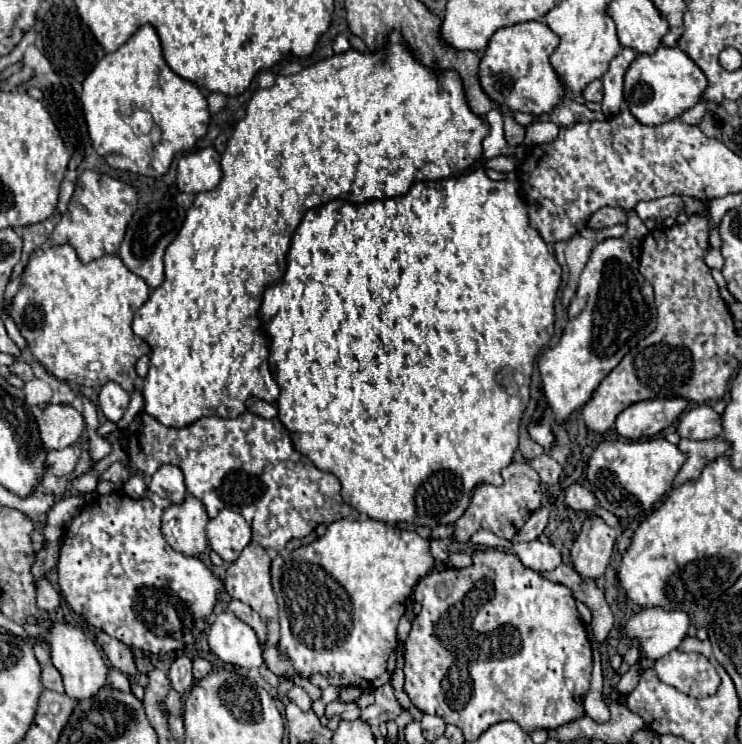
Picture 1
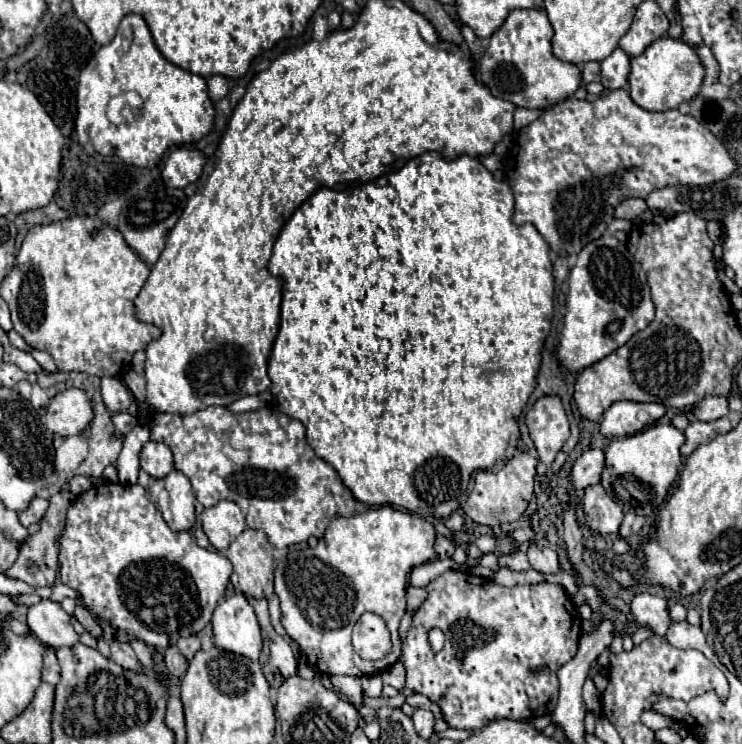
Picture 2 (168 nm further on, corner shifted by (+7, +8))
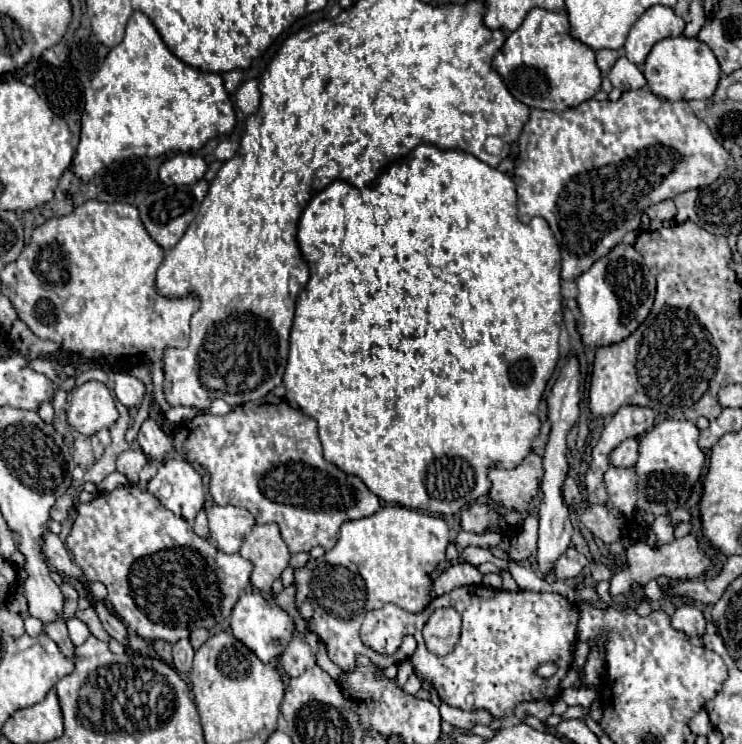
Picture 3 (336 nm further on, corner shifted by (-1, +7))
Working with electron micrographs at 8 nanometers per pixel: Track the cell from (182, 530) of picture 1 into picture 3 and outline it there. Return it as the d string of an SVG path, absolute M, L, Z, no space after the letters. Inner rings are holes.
M167 458L159 464L147 490L161 500L163 506L193 522L203 508L205 492L201 474L185 458Z

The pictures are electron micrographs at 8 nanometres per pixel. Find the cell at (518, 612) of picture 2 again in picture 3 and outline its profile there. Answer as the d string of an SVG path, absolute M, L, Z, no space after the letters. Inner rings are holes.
M463 586L455 588L449 594L443 594L429 602L423 612L413 614L413 620L409 620L409 634L415 636L417 640L417 650L413 656L413 666L419 678L431 680L435 686L441 702L461 708L461 710L479 710L485 708L489 710L495 718L507 718L513 716L513 710L519 702L523 700L553 700L557 696L557 688L561 678L567 674L571 668L571 648L577 642L577 620L579 620L579 610L577 604L569 606L569 600L563 598L561 594L549 594L549 592L507 592L507 590L495 590L491 586ZM451 606L463 616L463 632L461 640L458 641L453 652L449 656L441 658L431 654L425 648L421 628L431 616L433 610ZM543 662L553 662L557 666L557 672L551 678L541 678L537 674L537 666Z

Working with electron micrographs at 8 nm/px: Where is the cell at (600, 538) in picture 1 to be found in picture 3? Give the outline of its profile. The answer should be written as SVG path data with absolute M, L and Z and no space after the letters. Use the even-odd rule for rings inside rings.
M609 468L605 472L605 486L613 506L623 514L631 516L637 502L637 472L633 468Z

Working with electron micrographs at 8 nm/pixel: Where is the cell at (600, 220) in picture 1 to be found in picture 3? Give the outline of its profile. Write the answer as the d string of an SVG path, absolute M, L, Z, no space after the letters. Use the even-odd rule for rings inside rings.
M663 200L663 202L653 204L653 206L647 208L647 216L651 220L661 220L661 222L663 220L673 220L675 214L677 214L677 208L675 208L673 200Z

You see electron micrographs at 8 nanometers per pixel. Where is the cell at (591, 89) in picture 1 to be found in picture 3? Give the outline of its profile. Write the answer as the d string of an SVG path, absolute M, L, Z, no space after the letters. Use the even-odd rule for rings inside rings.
M599 50L597 52L597 66L599 70L603 72L603 76L607 76L607 72L611 70L611 66L615 64L615 60L619 58L619 52L617 50Z

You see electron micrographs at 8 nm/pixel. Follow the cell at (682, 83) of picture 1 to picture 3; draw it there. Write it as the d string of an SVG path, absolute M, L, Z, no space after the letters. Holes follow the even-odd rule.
M677 36L665 38L653 46L643 64L643 74L649 90L667 100L709 100L719 84L721 68L707 44L699 42L697 38Z

